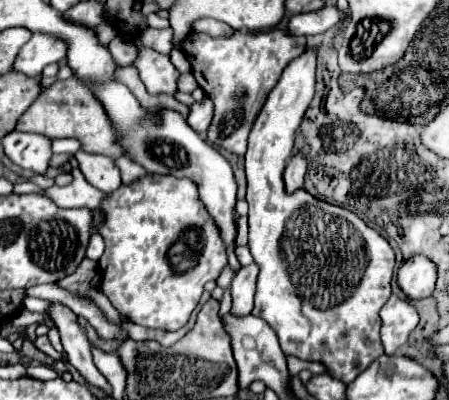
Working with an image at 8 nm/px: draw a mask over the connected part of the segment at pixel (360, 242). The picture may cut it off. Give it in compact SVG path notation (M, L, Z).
M306 49L304 55L300 55L298 59L294 59L292 63L288 63L288 67L284 69L278 85L274 87L274 91L270 91L260 115L256 117L254 121L254 127L250 131L250 137L248 137L248 151L246 151L246 179L248 179L248 191L246 191L246 201L250 205L250 211L248 211L248 225L250 225L250 251L252 251L252 257L256 261L256 265L260 267L260 275L258 275L258 287L256 287L256 305L254 305L254 311L252 315L258 315L262 317L278 335L278 341L280 341L280 347L286 355L294 355L298 359L308 359L308 361L316 361L316 363L322 363L326 367L326 373L342 383L352 383L374 359L378 359L382 353L384 353L384 347L382 347L382 341L380 341L380 309L382 305L386 303L386 299L390 297L390 281L392 281L392 273L394 273L394 251L392 247L388 245L388 241L372 227L368 227L356 213L348 211L348 209L342 209L338 205L332 205L332 203L326 203L326 201L320 201L316 199L314 195L310 195L306 189L298 189L294 193L288 193L286 187L284 187L284 167L286 167L286 161L290 159L292 155L292 149L294 149L294 139L296 139L296 131L304 119L304 113L306 109L310 107L312 103L312 97L314 97L314 71L316 71L316 59L314 59L314 51L312 49Z

